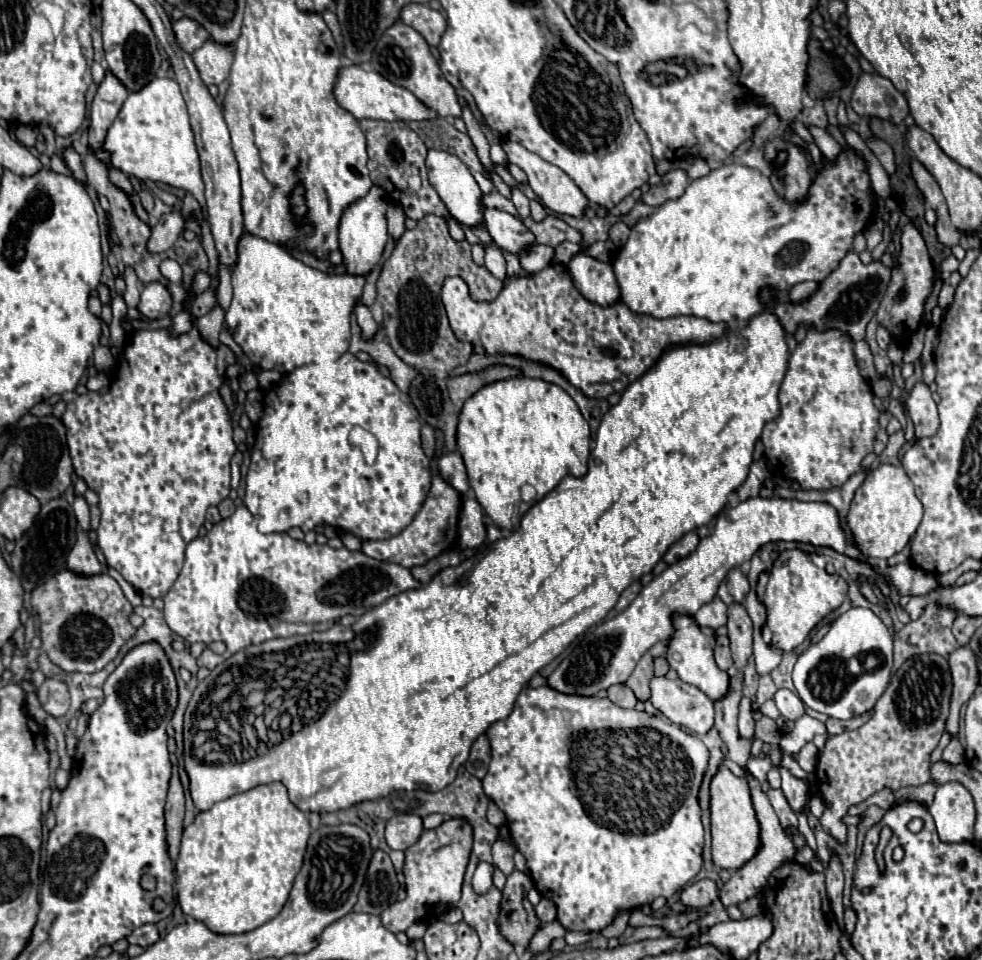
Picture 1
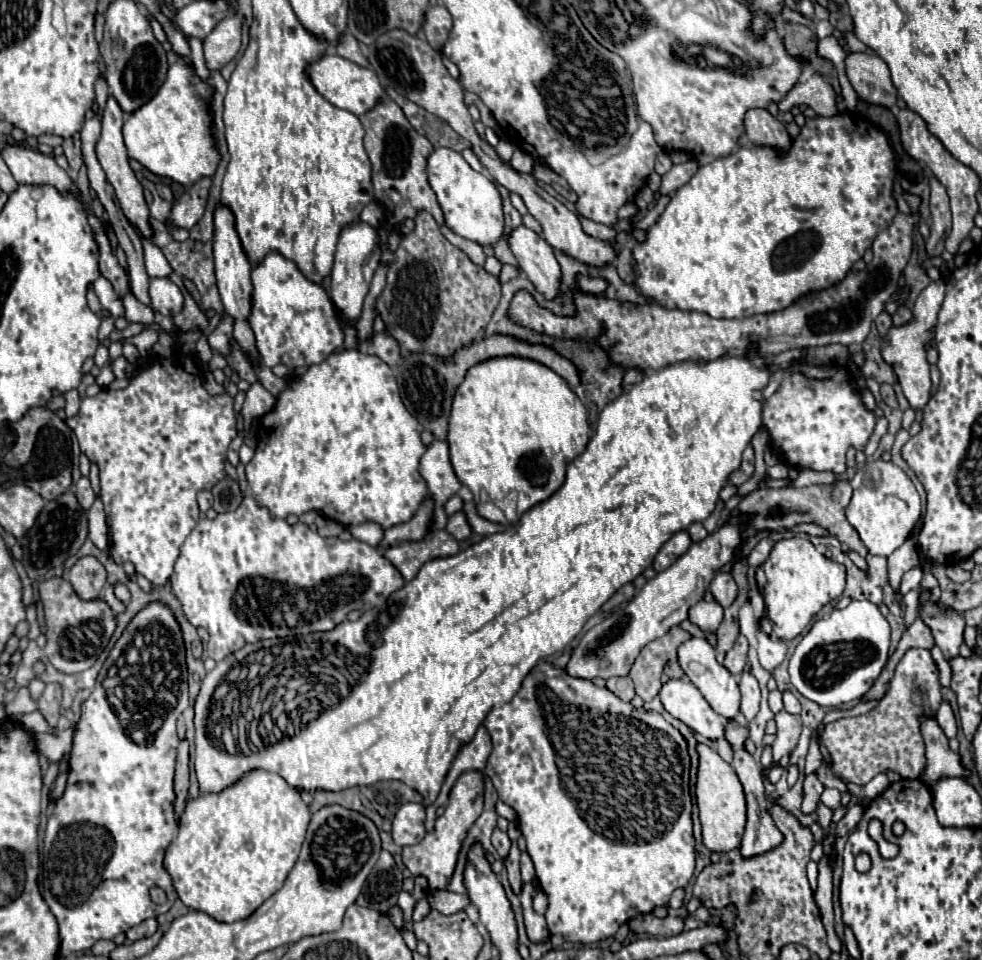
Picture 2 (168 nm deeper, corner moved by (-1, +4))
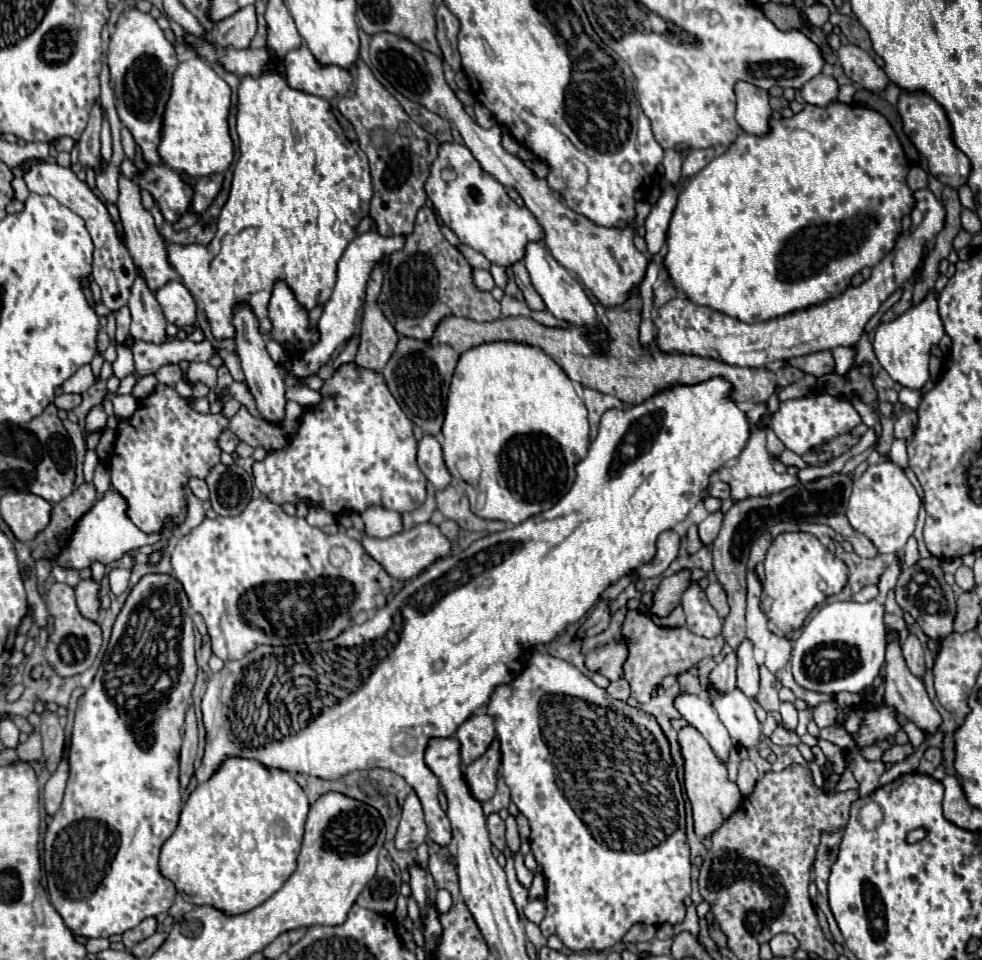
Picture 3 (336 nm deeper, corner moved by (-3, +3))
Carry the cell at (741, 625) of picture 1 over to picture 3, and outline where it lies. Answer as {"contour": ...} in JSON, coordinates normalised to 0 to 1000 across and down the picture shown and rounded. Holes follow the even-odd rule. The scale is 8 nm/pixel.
{"contour":[[[746,678],[722,701],[722,709],[736,722],[746,720],[748,718],[748,699],[751,699],[751,682]]]}

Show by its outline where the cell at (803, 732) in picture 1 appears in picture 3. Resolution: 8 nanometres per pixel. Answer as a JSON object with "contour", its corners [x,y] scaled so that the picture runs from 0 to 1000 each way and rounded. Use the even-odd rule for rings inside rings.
{"contour":[[[903,661],[903,682],[901,682],[901,691],[903,691],[903,711],[901,711],[901,732],[911,736],[913,743],[922,745],[928,753],[932,753],[942,766],[952,766],[958,757],[958,745],[956,741],[950,736],[944,720],[942,720],[942,714],[938,707],[934,707],[922,693],[920,689],[920,682],[918,682],[918,676],[915,676],[915,661]]]}

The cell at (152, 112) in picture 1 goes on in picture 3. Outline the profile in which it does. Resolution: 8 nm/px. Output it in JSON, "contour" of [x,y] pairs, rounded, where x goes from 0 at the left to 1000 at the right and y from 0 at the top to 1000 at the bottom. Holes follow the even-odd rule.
{"contour":[[[205,59],[182,66],[176,76],[174,101],[168,109],[164,147],[160,153],[164,168],[176,178],[190,180],[192,184],[229,180],[237,168],[237,149],[231,130],[233,111],[233,89]]]}

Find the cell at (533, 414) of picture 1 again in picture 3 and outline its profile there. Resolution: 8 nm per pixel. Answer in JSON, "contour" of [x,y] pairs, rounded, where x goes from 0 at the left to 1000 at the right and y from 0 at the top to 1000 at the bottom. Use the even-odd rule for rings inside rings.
{"contour":[[[506,355],[506,357],[492,357],[488,361],[482,361],[474,366],[463,382],[461,389],[461,399],[453,424],[453,439],[451,439],[451,476],[455,482],[455,489],[459,491],[461,499],[474,509],[478,522],[480,522],[480,532],[486,539],[492,541],[506,541],[514,545],[531,545],[539,541],[545,534],[551,534],[559,528],[563,528],[584,505],[586,501],[586,482],[598,474],[600,466],[600,441],[598,441],[598,426],[590,411],[586,409],[586,403],[581,395],[575,391],[575,386],[559,372],[555,370],[549,361],[533,359],[533,357],[522,357],[522,355]]]}

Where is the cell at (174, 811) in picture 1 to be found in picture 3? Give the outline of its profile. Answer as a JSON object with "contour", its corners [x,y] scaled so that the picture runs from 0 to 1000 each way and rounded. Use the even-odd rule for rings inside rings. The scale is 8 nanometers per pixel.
{"contour":[[[192,736],[190,747],[188,747],[186,778],[184,778],[184,805],[182,805],[184,822],[188,822],[192,818],[192,811],[197,809],[199,786],[201,786],[201,749],[199,749],[197,736]]]}

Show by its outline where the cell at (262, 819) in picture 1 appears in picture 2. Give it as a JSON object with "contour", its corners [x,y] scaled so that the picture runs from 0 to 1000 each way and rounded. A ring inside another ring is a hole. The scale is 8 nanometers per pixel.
{"contour":[[[266,800],[256,802],[233,821],[221,827],[203,827],[190,835],[182,852],[182,869],[168,885],[166,902],[176,915],[176,923],[188,944],[205,948],[223,960],[241,960],[256,954],[288,923],[302,898],[315,854],[317,846],[302,821],[294,819],[284,806]]]}

